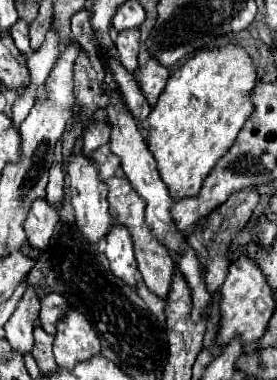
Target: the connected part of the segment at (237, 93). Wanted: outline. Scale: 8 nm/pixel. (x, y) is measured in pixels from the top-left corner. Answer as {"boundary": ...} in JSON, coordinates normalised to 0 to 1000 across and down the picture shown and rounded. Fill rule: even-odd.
{"boundary":[[[859,118],[722,134],[621,192],[563,282],[505,329],[621,524],[708,513],[765,439],[838,387],[859,345],[910,297],[903,239],[917,213],[917,166]]]}

